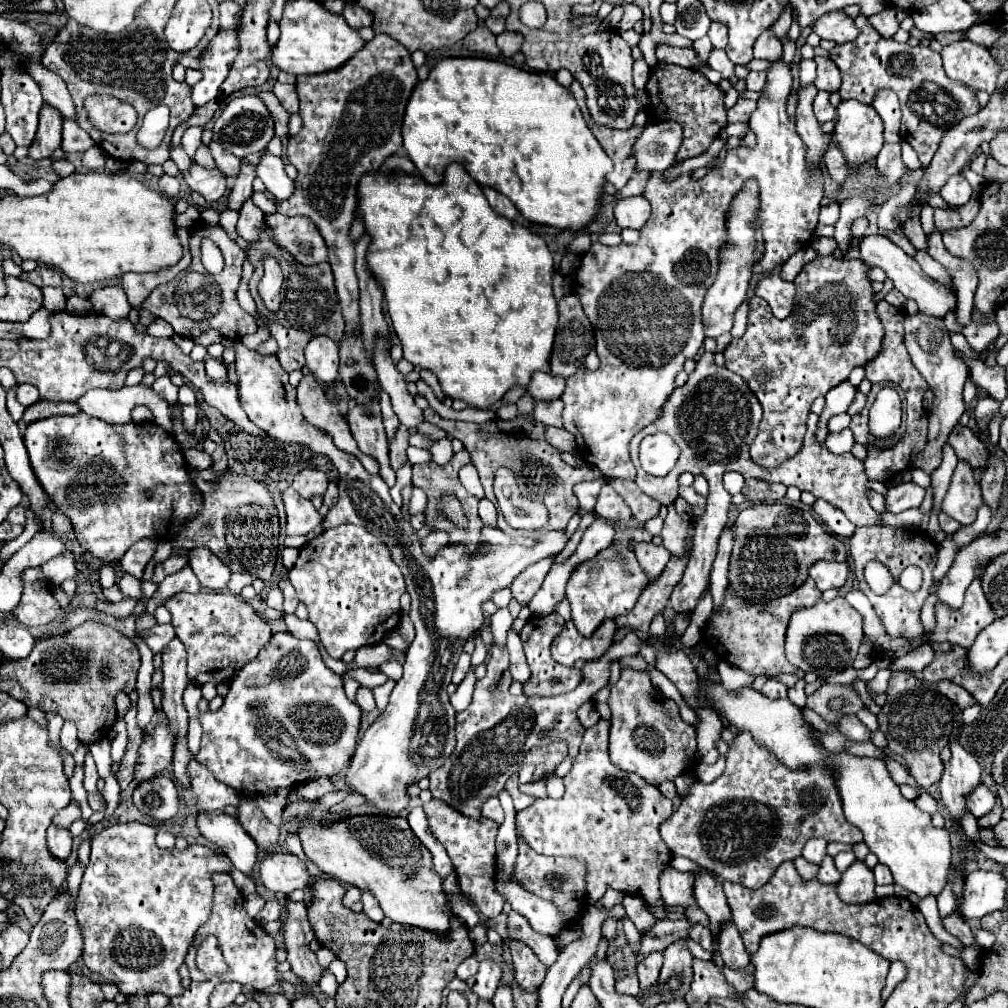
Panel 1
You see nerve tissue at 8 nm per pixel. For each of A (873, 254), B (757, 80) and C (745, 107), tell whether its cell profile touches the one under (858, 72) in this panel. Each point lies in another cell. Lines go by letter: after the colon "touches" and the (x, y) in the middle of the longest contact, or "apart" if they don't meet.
A: apart
B: apart
C: apart

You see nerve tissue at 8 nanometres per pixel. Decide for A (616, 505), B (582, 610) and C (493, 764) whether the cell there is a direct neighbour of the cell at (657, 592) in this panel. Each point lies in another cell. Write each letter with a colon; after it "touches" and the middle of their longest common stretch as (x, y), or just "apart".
A: apart
B: touches (636, 602)
C: touches (637, 633)

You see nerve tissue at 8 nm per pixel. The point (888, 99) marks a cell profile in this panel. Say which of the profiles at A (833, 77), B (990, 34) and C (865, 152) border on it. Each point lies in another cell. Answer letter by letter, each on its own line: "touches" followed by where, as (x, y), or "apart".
A: apart
B: apart
C: touches (881, 120)

